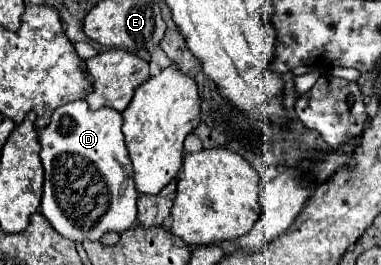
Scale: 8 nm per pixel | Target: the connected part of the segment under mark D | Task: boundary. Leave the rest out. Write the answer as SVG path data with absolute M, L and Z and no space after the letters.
M76 100L56 108L50 124L40 134L40 158L44 164L44 196L40 210L62 236L74 242L82 242L86 238L98 240L106 232L124 232L136 222L138 190L134 186L134 170L124 144L122 124L124 118L114 108L90 110L84 100Z

